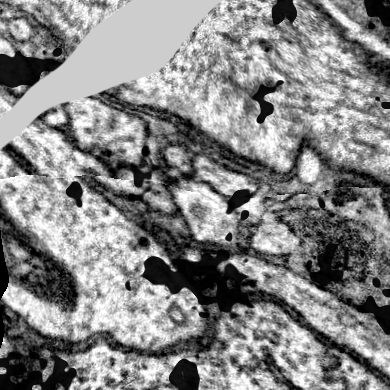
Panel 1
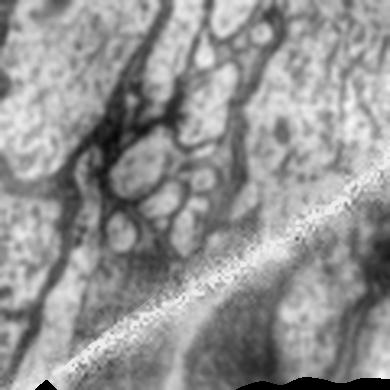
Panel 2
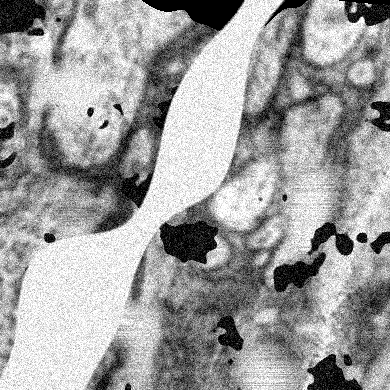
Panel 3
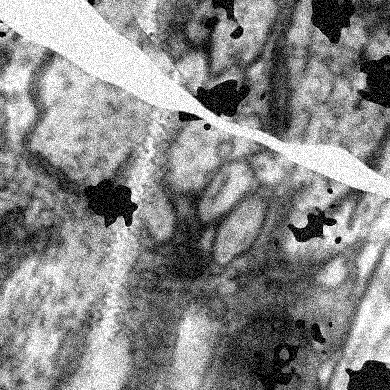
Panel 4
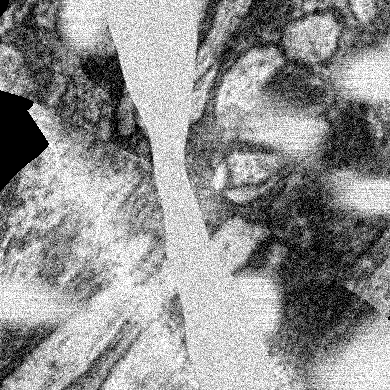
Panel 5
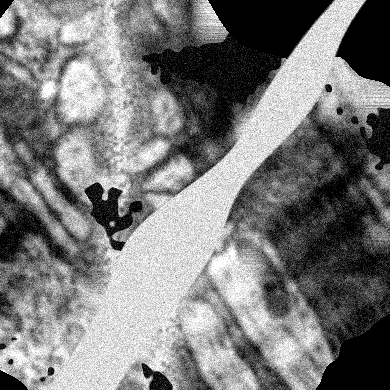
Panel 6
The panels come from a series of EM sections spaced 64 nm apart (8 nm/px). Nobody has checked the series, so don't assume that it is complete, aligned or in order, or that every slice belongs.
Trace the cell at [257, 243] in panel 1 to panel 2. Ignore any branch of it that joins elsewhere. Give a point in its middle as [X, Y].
[121, 231]

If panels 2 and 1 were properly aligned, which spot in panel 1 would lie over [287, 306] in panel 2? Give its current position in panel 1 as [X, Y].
[348, 142]

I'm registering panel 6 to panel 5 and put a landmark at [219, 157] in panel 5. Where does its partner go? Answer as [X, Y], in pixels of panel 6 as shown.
[137, 196]

